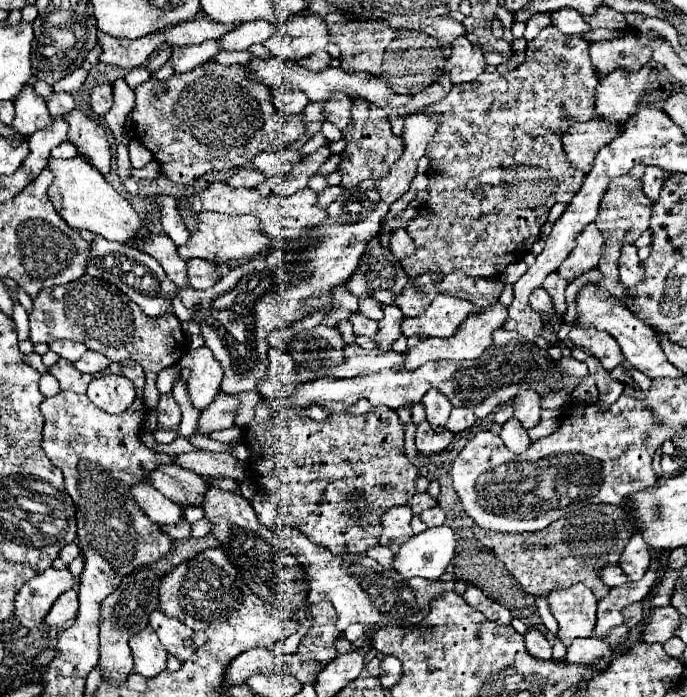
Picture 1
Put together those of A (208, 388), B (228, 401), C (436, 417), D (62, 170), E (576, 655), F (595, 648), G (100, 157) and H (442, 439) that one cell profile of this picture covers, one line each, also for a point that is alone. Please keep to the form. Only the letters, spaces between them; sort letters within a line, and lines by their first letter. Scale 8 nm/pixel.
A
B
C
D
E F
G
H

